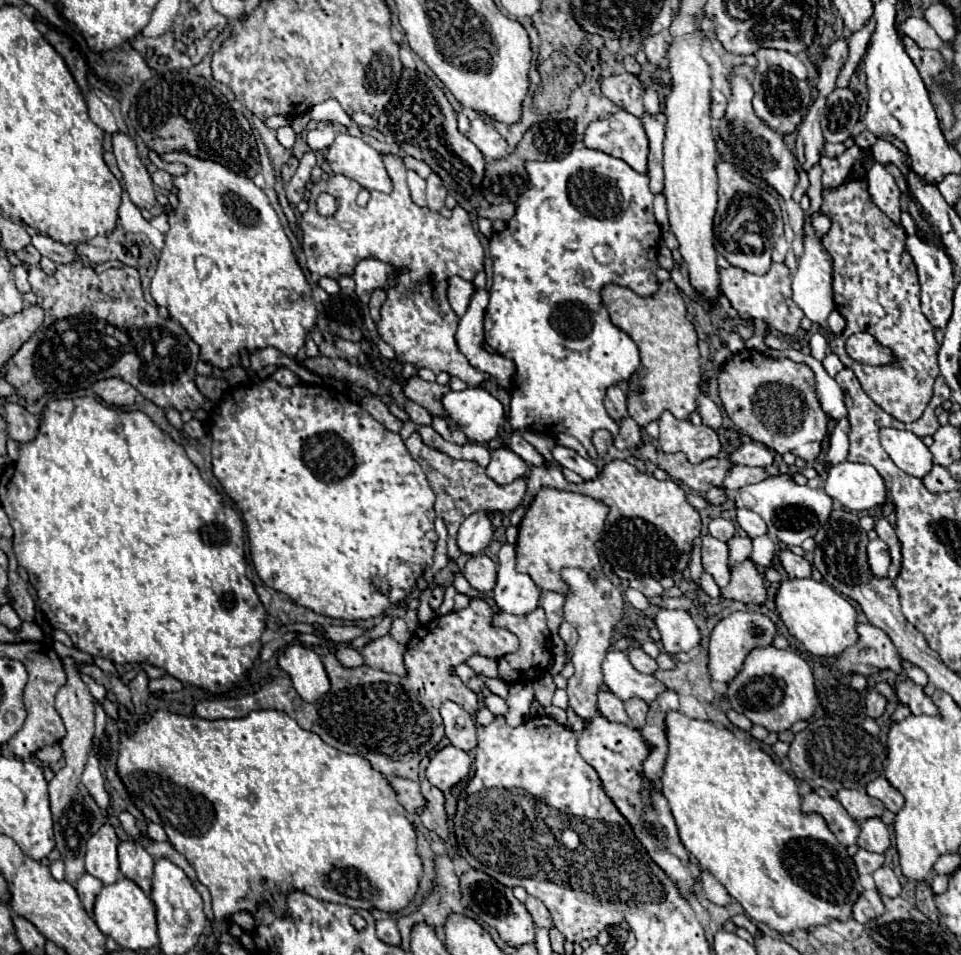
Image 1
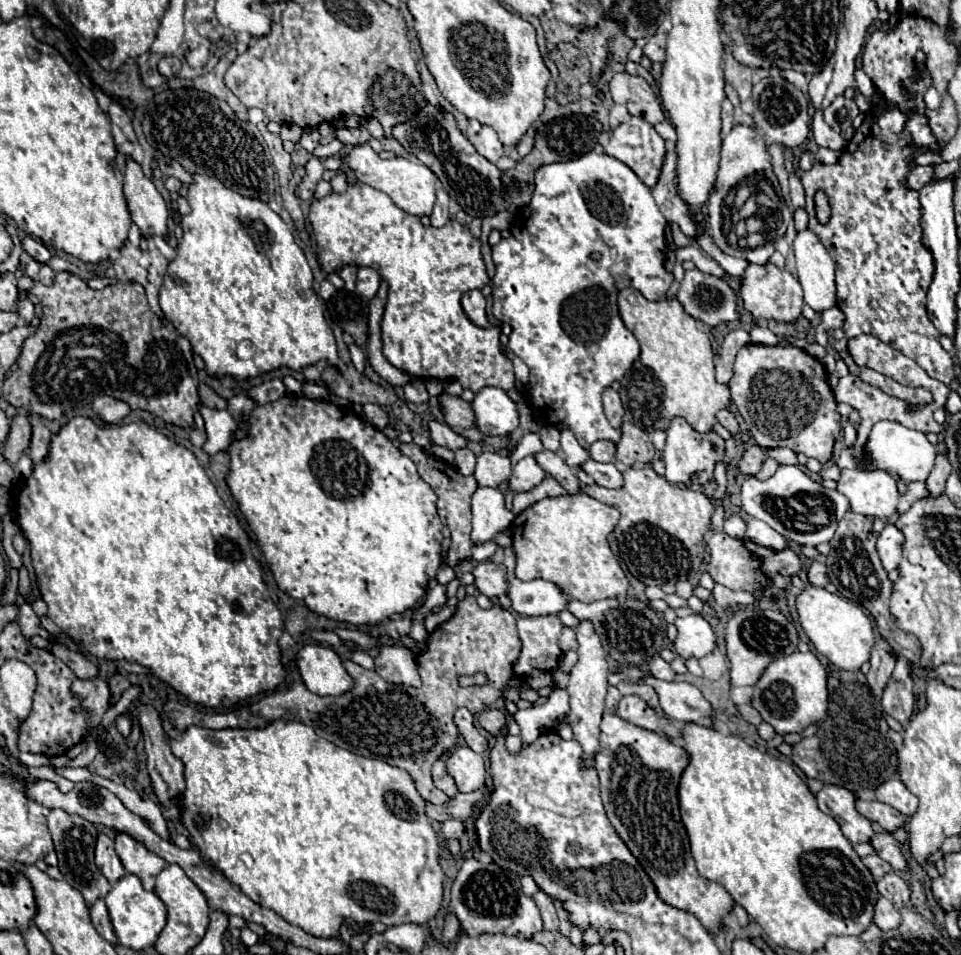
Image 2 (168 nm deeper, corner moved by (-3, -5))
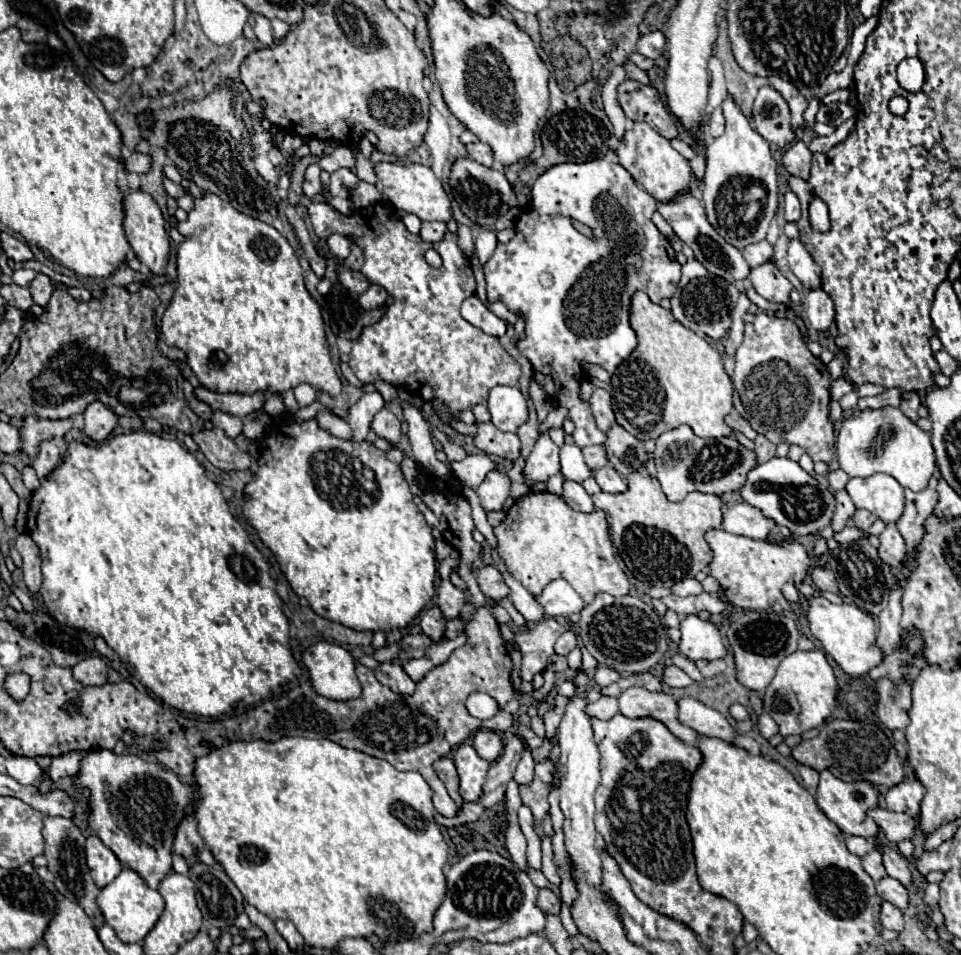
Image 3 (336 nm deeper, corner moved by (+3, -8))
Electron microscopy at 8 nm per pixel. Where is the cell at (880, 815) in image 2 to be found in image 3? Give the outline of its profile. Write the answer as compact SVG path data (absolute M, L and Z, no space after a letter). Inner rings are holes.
M872 808L868 810L868 816L882 828L882 832L886 834L886 838L890 842L900 842L906 838L912 838L914 830L916 830L916 820L906 816L906 814L898 814L886 808Z

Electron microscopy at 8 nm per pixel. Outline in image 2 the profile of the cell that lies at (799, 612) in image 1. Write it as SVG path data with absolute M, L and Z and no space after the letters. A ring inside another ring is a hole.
M808 583L796 599L796 611L808 639L814 643L818 653L828 657L836 667L846 671L858 671L868 661L874 645L874 629L872 621L858 603Z

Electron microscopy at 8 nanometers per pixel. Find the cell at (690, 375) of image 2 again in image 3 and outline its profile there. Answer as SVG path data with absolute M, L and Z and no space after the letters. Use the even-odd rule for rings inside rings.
M636 292L630 302L630 326L638 336L636 349L612 374L612 404L616 422L640 440L654 440L662 432L688 424L700 438L732 436L732 428L724 424L724 416L732 410L732 380L724 372L720 354L690 328L682 326L670 310L652 304L644 292Z

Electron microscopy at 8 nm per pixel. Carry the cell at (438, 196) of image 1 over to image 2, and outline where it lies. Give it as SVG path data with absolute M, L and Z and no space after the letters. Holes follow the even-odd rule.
M438 189L436 195L438 195L438 199L436 199L434 211L430 215L430 223L432 223L432 227L444 227L450 221L450 217L448 217L448 193Z

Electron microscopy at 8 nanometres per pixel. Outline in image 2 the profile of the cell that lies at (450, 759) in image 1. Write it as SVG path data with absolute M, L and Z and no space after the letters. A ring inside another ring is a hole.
M468 745L458 747L446 761L448 773L454 777L458 791L468 793L484 785L486 781L486 765L484 757L474 753Z

